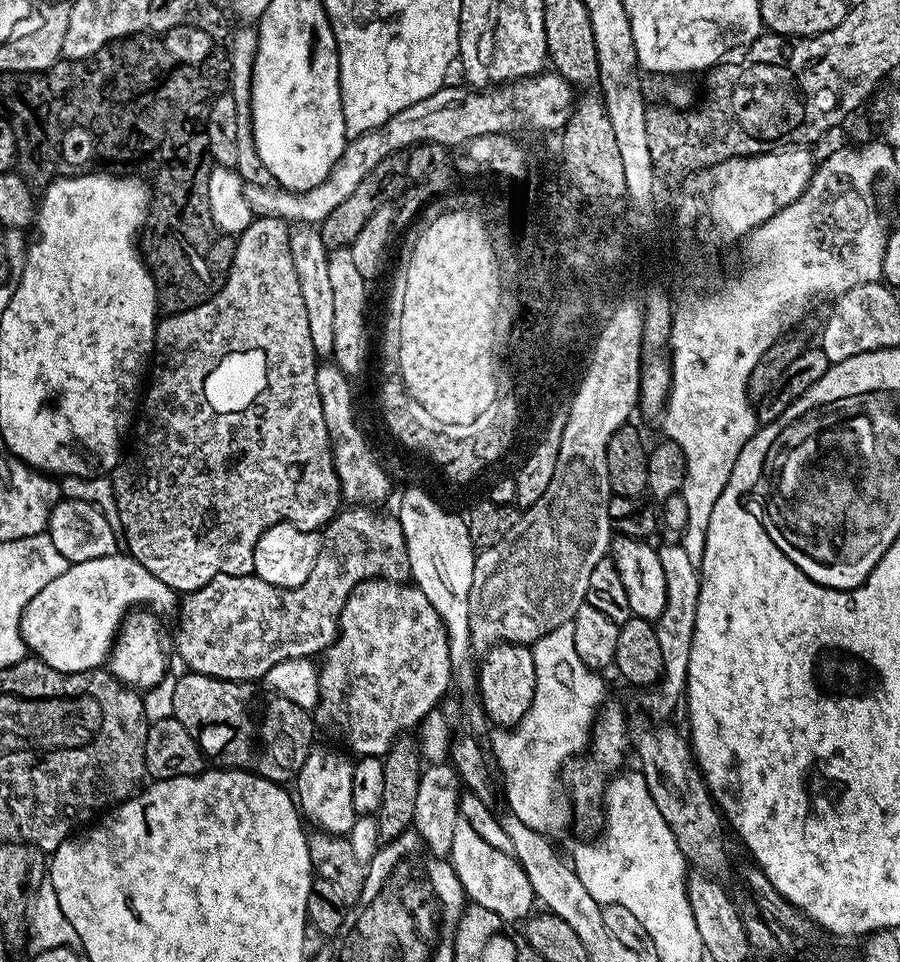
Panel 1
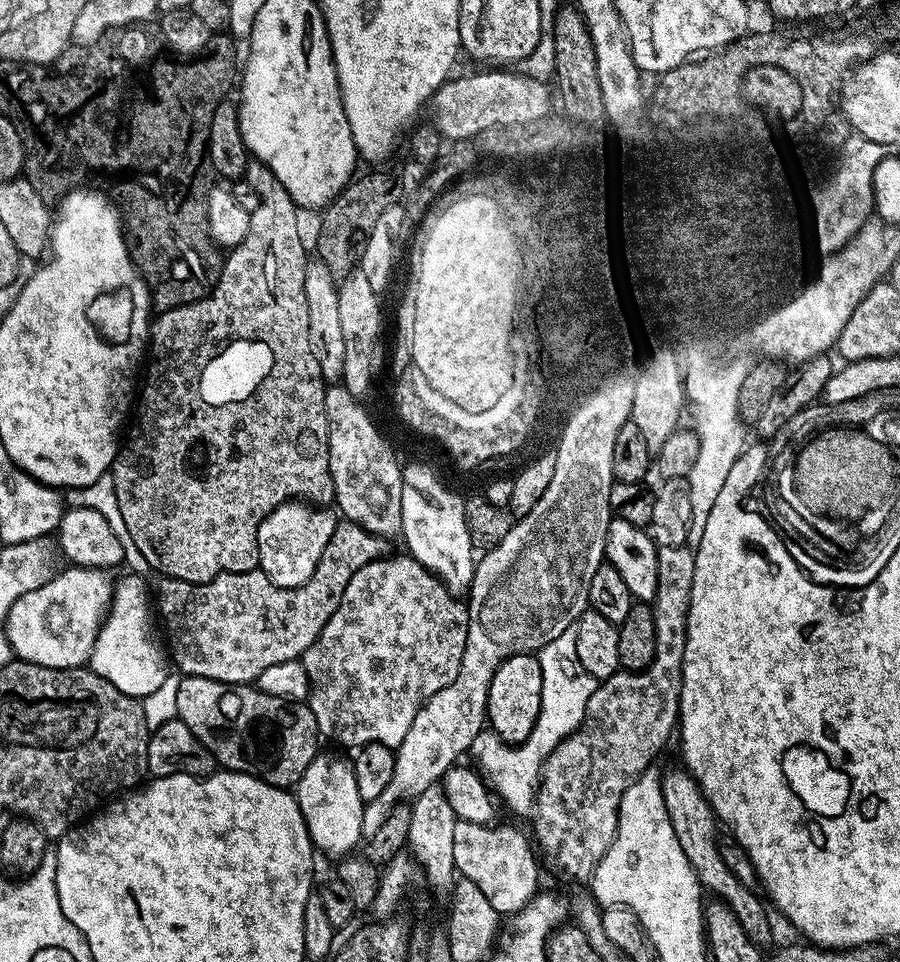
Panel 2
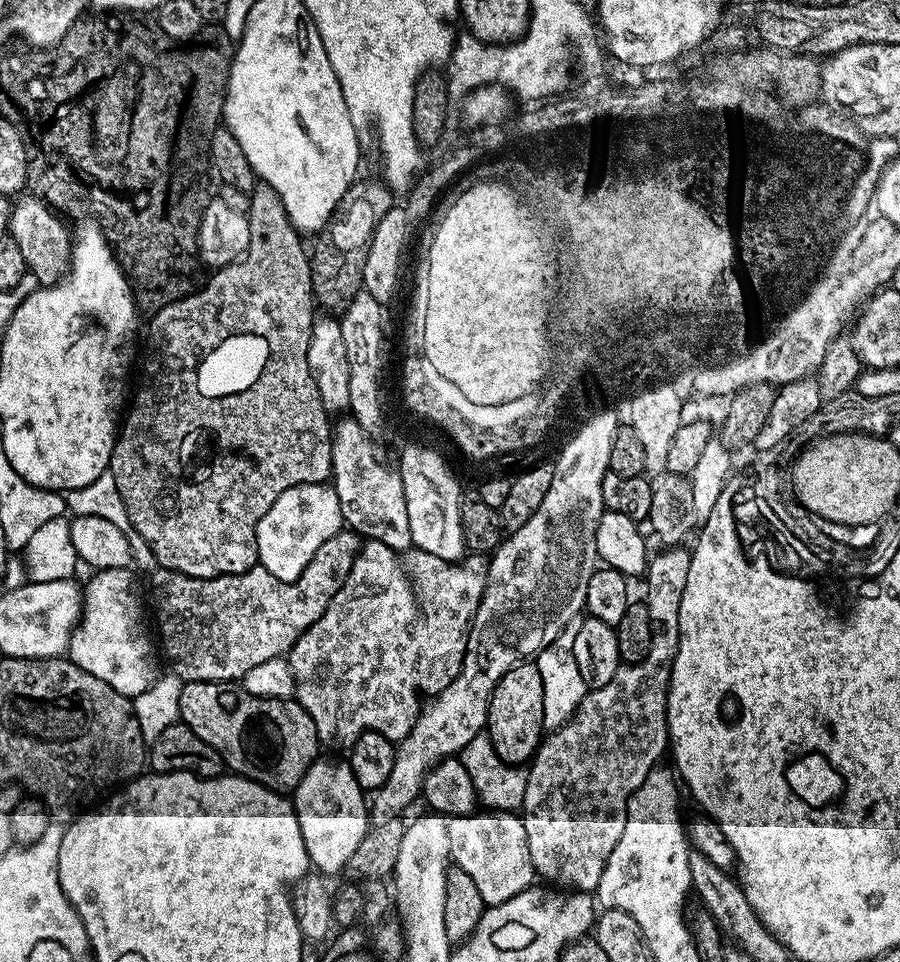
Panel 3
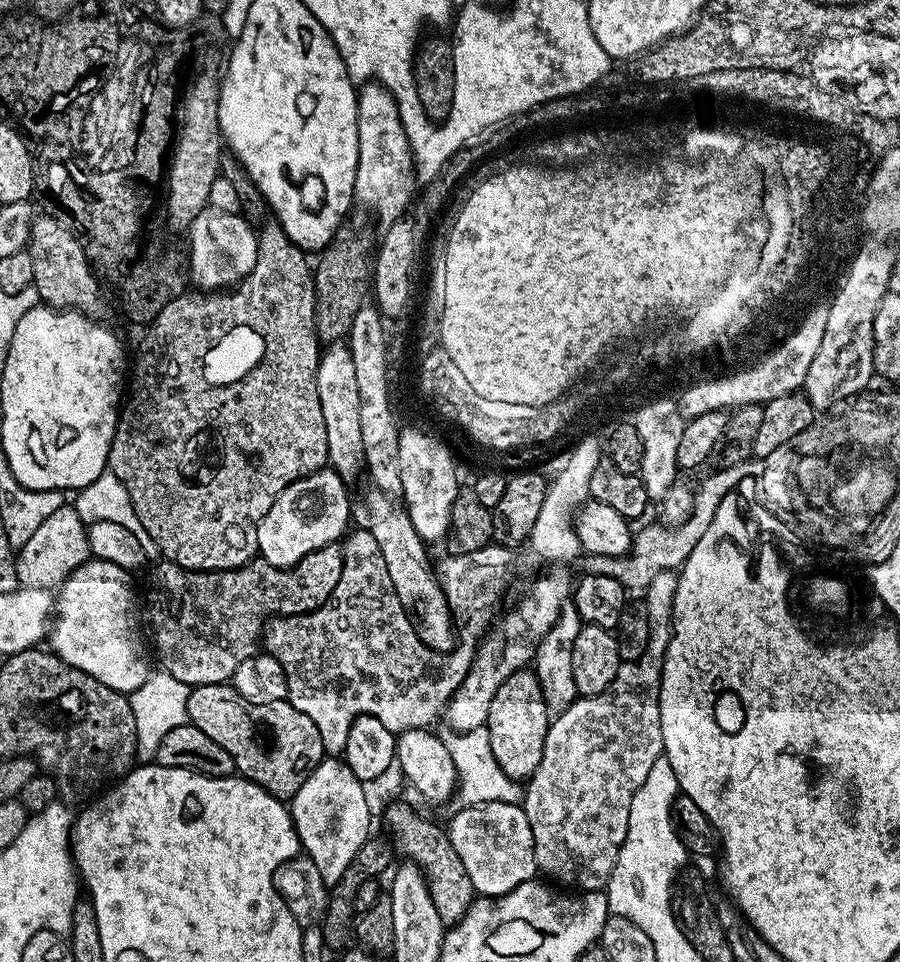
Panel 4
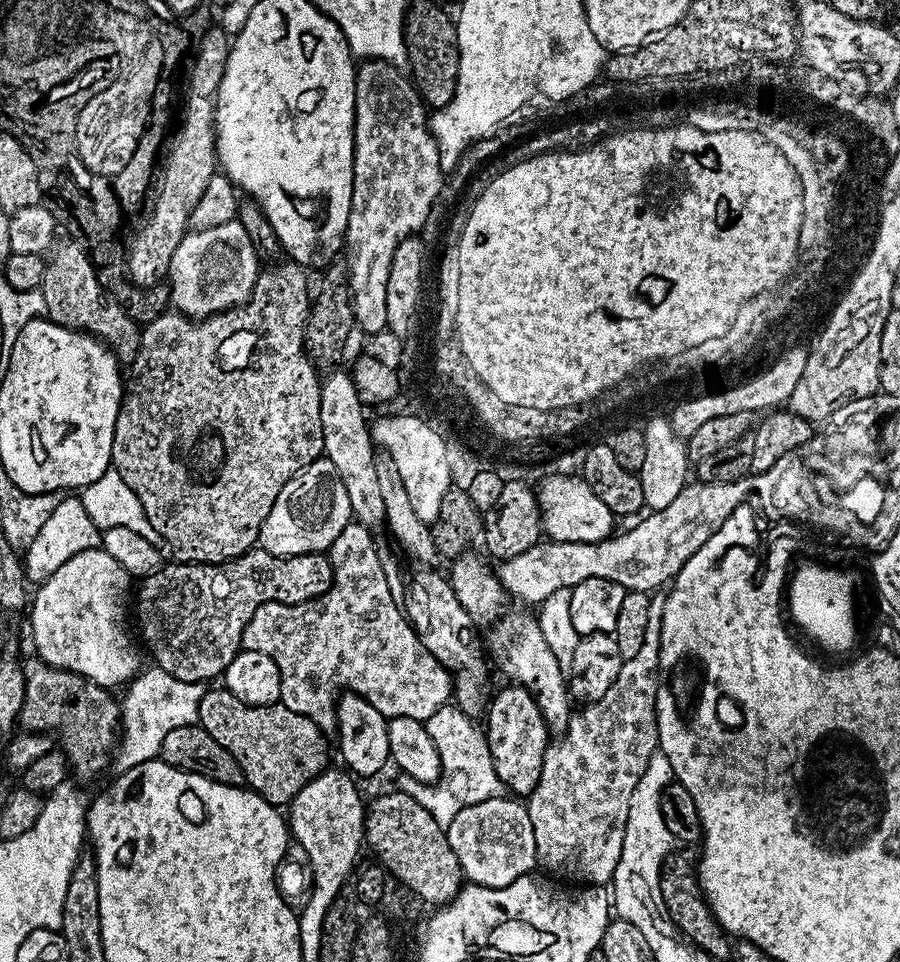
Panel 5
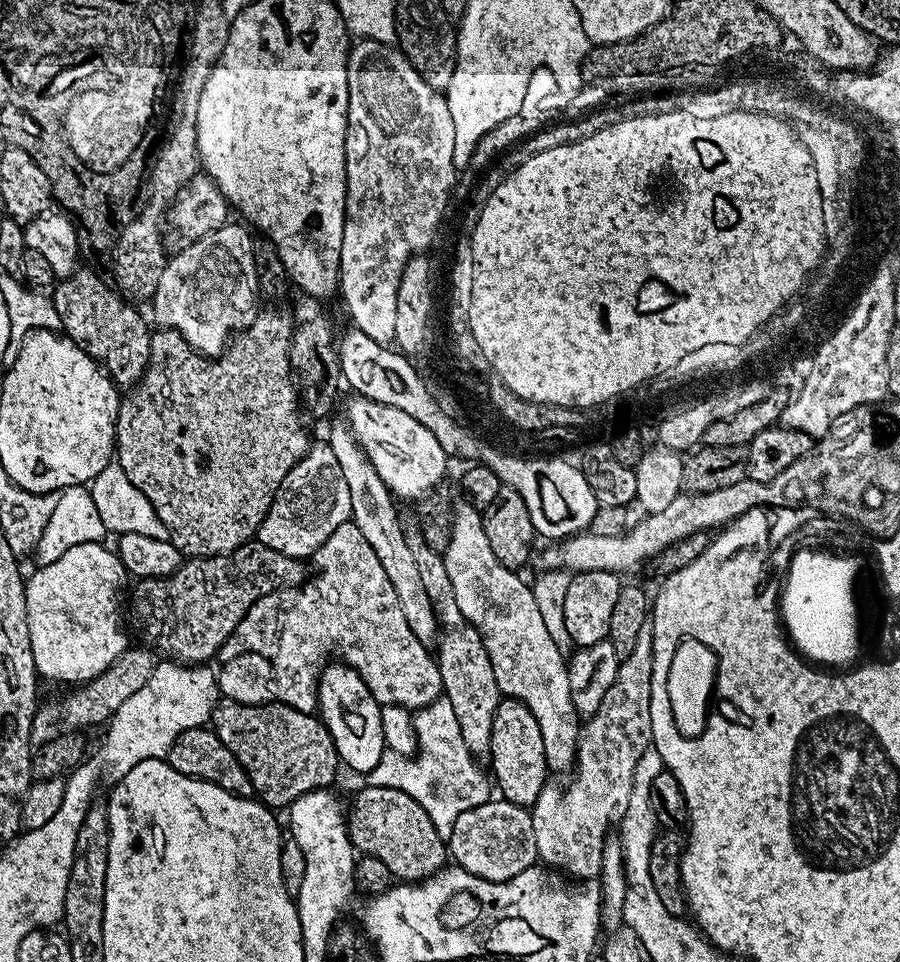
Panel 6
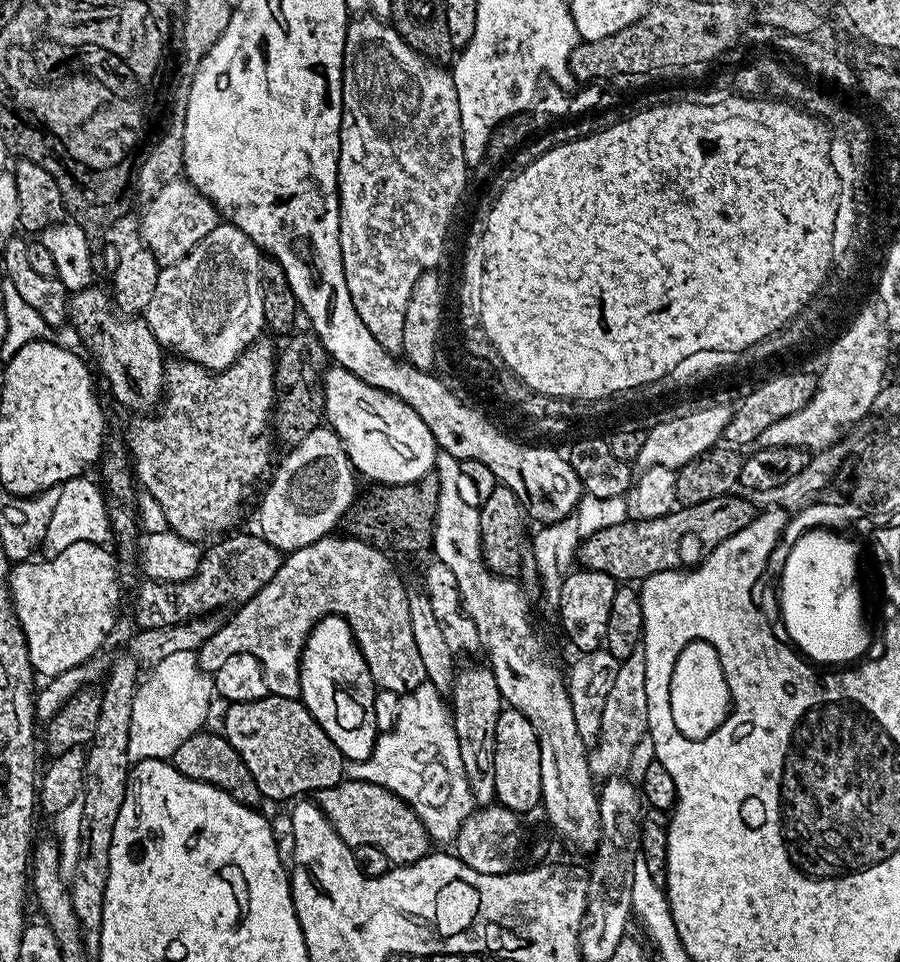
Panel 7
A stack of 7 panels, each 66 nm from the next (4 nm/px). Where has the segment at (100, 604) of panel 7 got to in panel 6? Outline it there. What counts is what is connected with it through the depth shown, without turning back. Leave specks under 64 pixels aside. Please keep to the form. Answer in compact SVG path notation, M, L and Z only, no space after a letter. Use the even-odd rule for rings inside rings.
M103 543L73 546L52 565L37 567L37 572L27 577L24 593L28 603L30 642L37 673L43 679L45 676L48 680L61 680L67 686L79 685L102 674L129 647L130 641L124 637L122 600L120 604L120 583L126 580L124 563L113 549L111 552L104 547Z

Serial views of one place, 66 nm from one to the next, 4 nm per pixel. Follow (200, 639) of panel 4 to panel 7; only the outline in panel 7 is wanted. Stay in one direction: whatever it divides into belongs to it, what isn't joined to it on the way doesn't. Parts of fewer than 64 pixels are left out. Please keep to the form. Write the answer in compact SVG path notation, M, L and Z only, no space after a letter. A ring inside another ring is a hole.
M239 532L217 539L211 545L213 548L203 553L198 570L189 580L171 584L145 579L136 594L136 620L140 628L174 627L193 617L216 614L219 608L231 609L254 598L258 590L278 574L282 552L259 534L251 536L248 532Z

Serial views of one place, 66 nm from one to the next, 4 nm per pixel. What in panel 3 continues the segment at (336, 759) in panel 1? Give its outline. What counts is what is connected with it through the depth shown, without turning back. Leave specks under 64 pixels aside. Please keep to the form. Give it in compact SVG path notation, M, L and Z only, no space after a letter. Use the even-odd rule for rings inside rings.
M317 759L315 764L310 766L310 770L302 778L302 782L297 786L294 793L294 807L298 826L302 830L302 842L308 851L308 858L311 867L317 873L329 874L328 872L343 873L344 867L348 863L350 854L358 847L358 842L362 841L370 827L370 808L366 803L365 789L360 787L359 782L354 778L351 763L340 760Z

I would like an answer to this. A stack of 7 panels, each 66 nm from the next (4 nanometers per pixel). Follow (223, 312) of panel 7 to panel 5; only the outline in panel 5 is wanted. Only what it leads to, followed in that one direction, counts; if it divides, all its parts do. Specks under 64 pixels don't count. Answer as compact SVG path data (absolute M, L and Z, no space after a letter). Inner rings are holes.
M231 220L221 226L190 230L171 258L166 277L169 305L192 319L208 319L244 304L252 296L259 273L253 240L241 223Z

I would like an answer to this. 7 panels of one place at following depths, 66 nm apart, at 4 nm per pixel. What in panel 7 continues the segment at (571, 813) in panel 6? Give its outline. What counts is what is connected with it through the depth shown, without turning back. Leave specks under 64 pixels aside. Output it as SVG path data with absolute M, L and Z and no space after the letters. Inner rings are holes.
M643 647L636 648L630 658L620 661L618 678L614 678L614 687L606 698L606 707L602 710L602 730L600 737L596 739L594 747L589 751L588 761L593 777L607 778L619 776L632 763L632 757L636 755L638 742L648 735L648 715L646 714L646 654Z

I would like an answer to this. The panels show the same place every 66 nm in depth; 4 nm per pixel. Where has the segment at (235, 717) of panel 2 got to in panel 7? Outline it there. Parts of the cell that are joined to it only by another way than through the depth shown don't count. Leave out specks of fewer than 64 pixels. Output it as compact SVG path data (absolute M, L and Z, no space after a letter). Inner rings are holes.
M269 694L254 702L229 703L225 708L228 709L224 712L222 735L238 750L242 762L246 762L246 770L254 774L254 782L258 782L265 801L292 802L345 779L343 754L300 700Z

